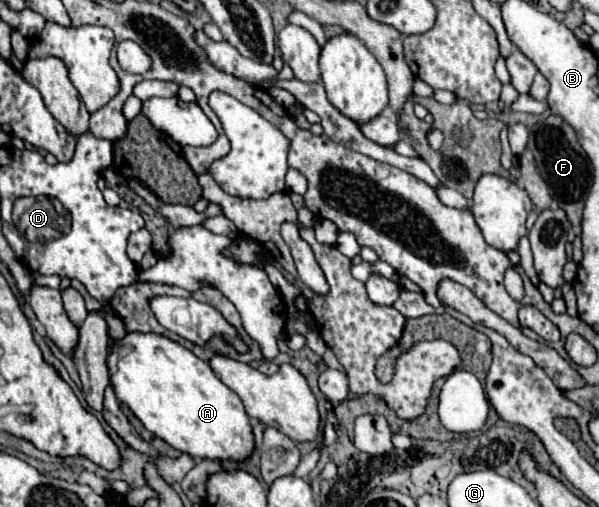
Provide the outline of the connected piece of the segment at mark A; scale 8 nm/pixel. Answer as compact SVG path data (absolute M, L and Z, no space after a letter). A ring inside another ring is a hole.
M131 331L123 339L111 343L111 349L107 353L107 369L115 397L121 403L127 403L127 407L139 417L147 431L161 437L171 447L185 451L191 457L223 461L243 461L253 453L253 429L249 423L249 415L245 415L239 395L225 387L225 383L221 383L215 371L183 345L159 333Z

